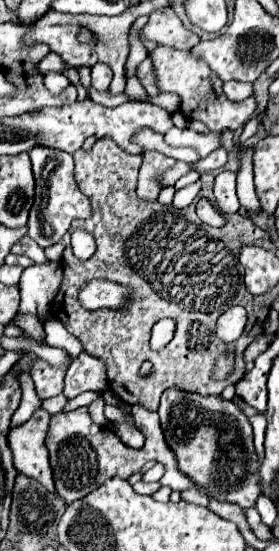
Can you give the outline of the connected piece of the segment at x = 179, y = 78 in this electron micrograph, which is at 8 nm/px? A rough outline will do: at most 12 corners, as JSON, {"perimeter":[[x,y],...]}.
{"perimeter":[[171,46],[149,52],[159,88],[185,118],[237,130],[255,100],[229,102],[203,60]]}

